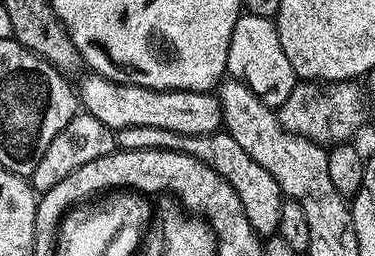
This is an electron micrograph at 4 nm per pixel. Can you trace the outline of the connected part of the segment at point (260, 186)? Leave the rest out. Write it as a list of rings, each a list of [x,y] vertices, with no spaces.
[[[121,127],[116,131],[116,145],[121,151],[137,151],[138,149],[150,149],[157,147],[163,151],[181,151],[187,155],[198,157],[214,173],[218,173],[238,193],[238,201],[242,201],[242,209],[250,221],[252,228],[261,237],[272,237],[280,230],[280,218],[282,217],[282,205],[285,196],[282,194],[278,181],[250,153],[244,152],[230,137],[227,131],[221,129],[213,131],[210,135],[183,135],[174,133],[170,129],[154,129],[153,127]]]

